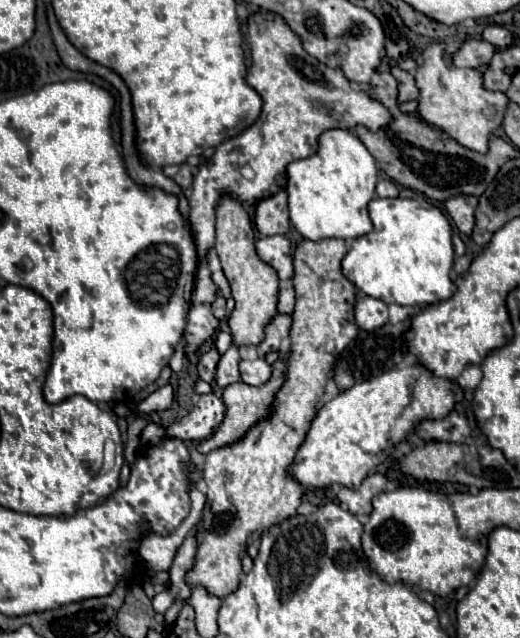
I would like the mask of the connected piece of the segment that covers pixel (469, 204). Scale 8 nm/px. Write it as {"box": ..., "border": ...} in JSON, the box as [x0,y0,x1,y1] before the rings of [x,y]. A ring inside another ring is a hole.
{"box":[446,197,478,235],"border":[[[456,197],[456,199],[450,199],[446,203],[446,209],[450,213],[450,217],[454,219],[456,227],[464,233],[464,235],[470,235],[472,229],[474,229],[474,209],[478,205],[478,199],[476,197]]]}

